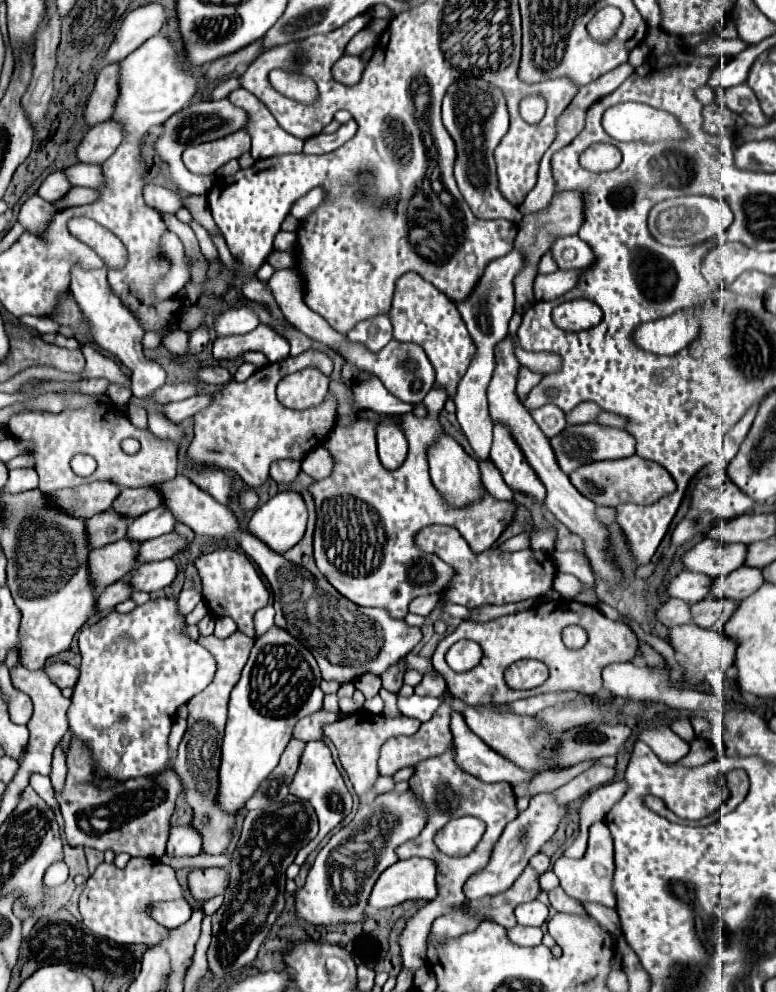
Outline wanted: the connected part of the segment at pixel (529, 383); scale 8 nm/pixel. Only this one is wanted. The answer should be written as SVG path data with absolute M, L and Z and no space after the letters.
M520 366L520 372L518 372L518 386L516 386L518 396L524 400L524 398L526 398L526 394L530 392L530 388L532 388L532 386L536 386L540 380L542 380L540 372L532 372L530 368Z

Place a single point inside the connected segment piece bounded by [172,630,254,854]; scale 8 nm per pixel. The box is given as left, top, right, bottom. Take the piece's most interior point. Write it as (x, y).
(198, 762)

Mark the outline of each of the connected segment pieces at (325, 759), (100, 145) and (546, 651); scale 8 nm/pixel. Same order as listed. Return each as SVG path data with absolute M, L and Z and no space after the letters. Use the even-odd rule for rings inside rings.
M312 740L312 742L306 744L306 748L304 748L304 752L302 752L302 756L300 756L298 772L296 772L296 776L294 776L292 784L290 784L290 794L298 796L298 798L302 798L302 800L308 800L308 802L314 806L316 816L318 816L318 820L320 820L320 832L318 832L318 836L316 836L308 846L304 846L304 848L298 852L296 860L294 860L296 864L304 864L304 860L306 860L308 854L320 844L320 840L322 840L332 828L336 828L336 826L350 814L350 810L352 810L352 796L350 796L350 792L348 792L348 788L346 788L346 784L344 784L344 780L342 780L342 774L338 772L336 764L334 764L334 760L332 760L330 748L328 748L322 740Z
M110 118L106 122L100 122L88 130L82 144L78 146L76 150L78 160L86 164L102 164L116 152L122 138L124 138L124 130L116 120Z
M566 600L566 606L564 606L564 602L562 604L544 602L530 610L510 614L510 616L500 616L500 618L488 620L488 622L462 622L452 634L444 636L444 640L438 644L438 648L432 656L432 664L444 676L448 690L462 702L466 702L470 706L488 704L488 702L510 704L520 698L528 698L528 696L536 696L536 694L544 694L544 692L558 692L558 690L580 690L580 692L596 694L602 690L602 678L600 678L602 668L612 662L630 662L634 658L636 650L638 650L638 638L626 624L606 618L594 606ZM570 624L578 624L588 632L588 642L580 650L568 650L562 644L560 634ZM462 638L478 642L482 646L484 656L482 656L480 664L476 668L472 668L470 672L456 674L454 670L448 668L444 656L446 656L448 648ZM522 658L542 660L550 668L550 678L546 680L546 684L542 684L534 690L526 690L526 692L516 692L516 690L508 688L508 684L504 680L504 672L510 664L514 664L516 660L522 660Z

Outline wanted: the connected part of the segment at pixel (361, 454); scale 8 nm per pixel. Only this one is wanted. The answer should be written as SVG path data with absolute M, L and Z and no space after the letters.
M434 386L424 398L424 406L428 408L424 418L414 414L402 416L402 428L410 448L404 464L396 470L386 470L380 464L372 422L356 420L350 428L336 424L324 442L336 458L334 472L314 482L310 488L318 514L314 532L314 558L318 570L354 604L386 608L394 618L404 618L414 598L442 594L454 576L454 570L446 562L414 546L412 538L422 526L450 524L470 544L474 554L480 554L498 540L514 514L512 502L498 502L492 496L468 508L452 510L432 486L426 450L442 436L438 416L444 410L444 402L446 392Z

